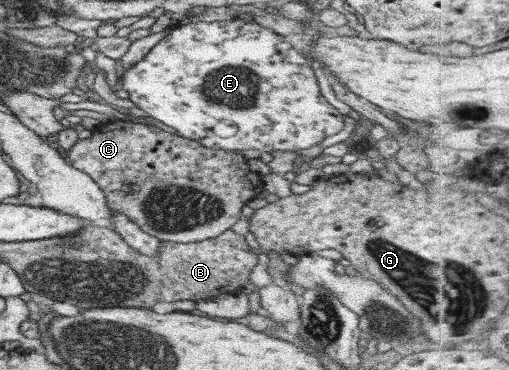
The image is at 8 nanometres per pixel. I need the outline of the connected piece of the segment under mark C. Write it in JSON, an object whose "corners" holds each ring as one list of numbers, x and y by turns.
{"corners":[[113,121,98,126,93,132,84,134,72,145,72,149,66,150,65,161,71,164,72,167,83,171,88,175,96,185,104,192,107,206,125,215,132,223,135,223,144,233,156,237,159,241,174,241,174,243,192,243,192,241,204,241,204,239,213,238,231,227,241,217,240,208,245,205,246,201,254,198,262,190,262,181,260,176,254,173,252,181,244,181,244,185,250,187,228,187,228,179,234,177,234,181,238,181,242,175,246,175,248,166,244,157,237,152,224,151,220,149,212,149,204,145,200,145,197,141,184,139,176,134,170,134,162,131,152,124,134,123,130,121]]}

